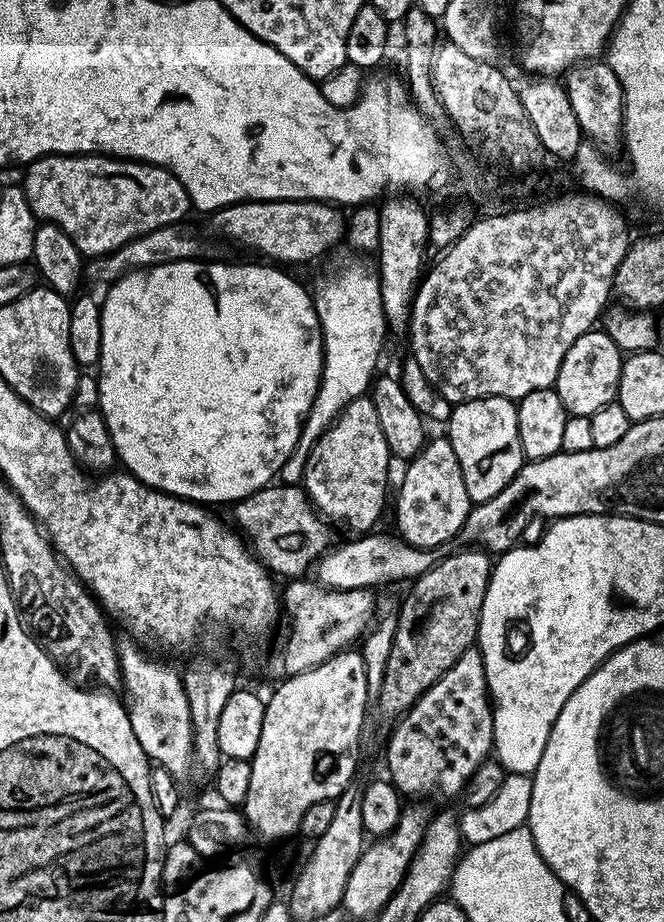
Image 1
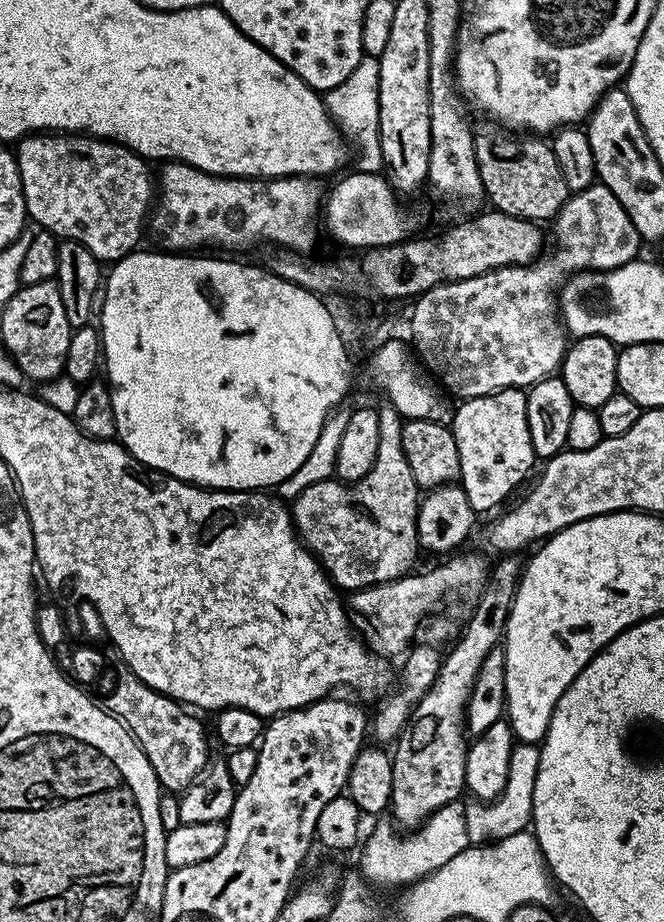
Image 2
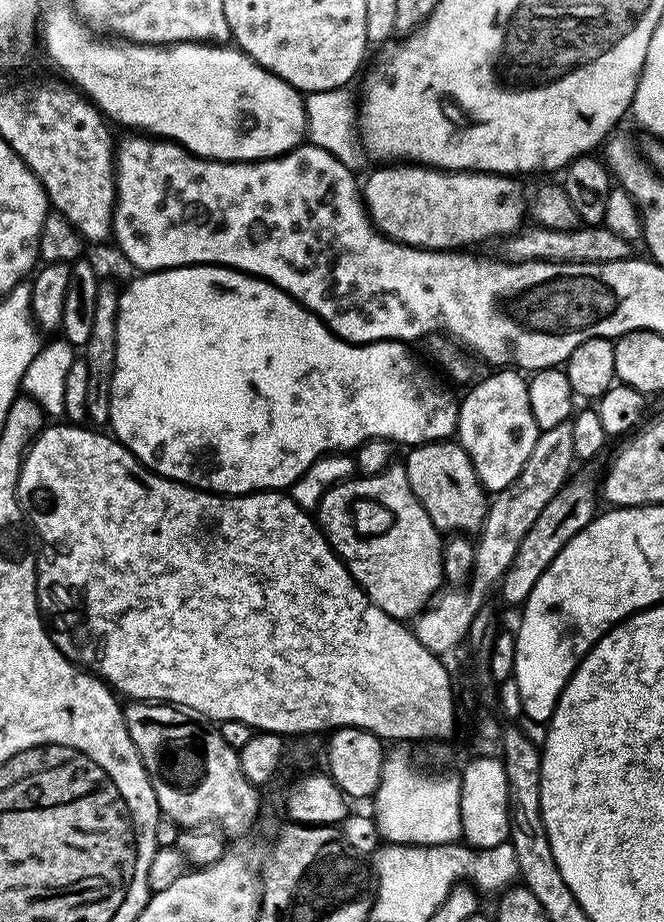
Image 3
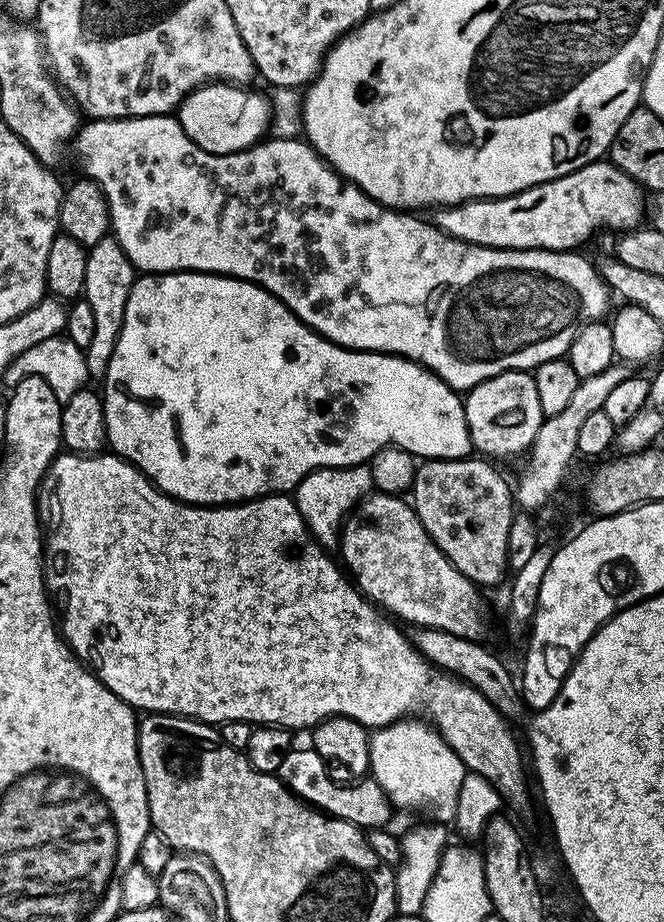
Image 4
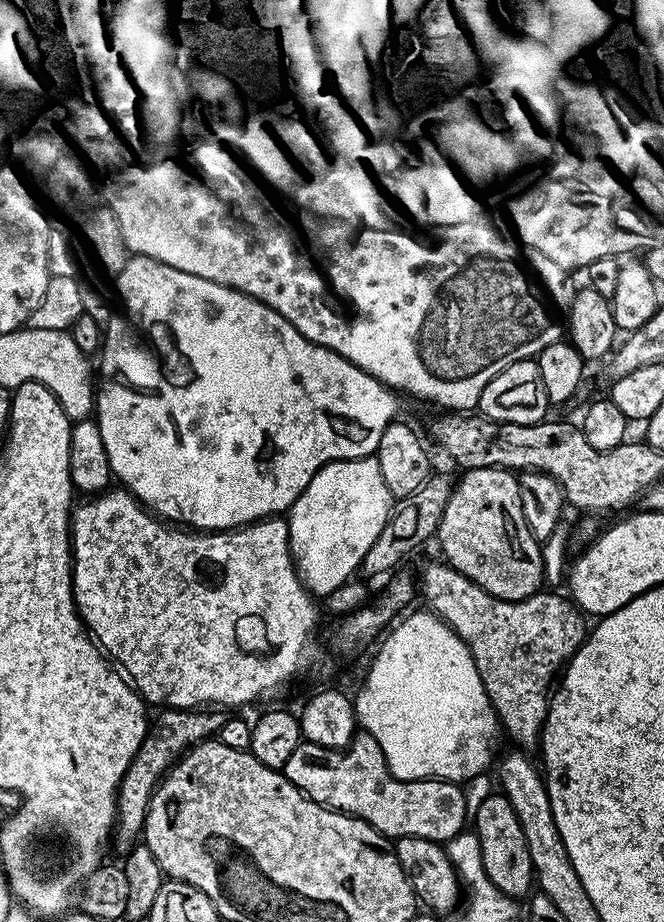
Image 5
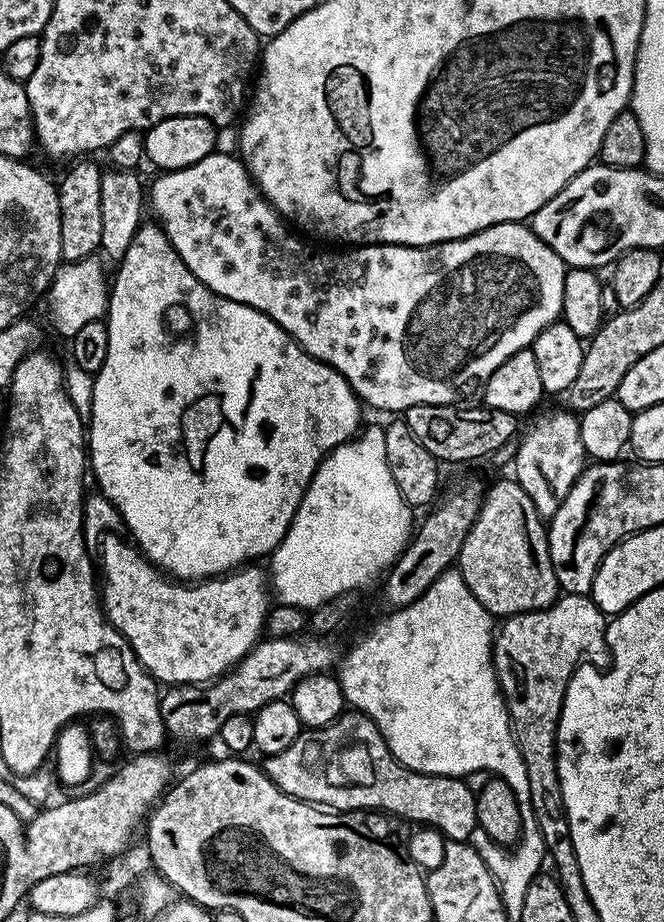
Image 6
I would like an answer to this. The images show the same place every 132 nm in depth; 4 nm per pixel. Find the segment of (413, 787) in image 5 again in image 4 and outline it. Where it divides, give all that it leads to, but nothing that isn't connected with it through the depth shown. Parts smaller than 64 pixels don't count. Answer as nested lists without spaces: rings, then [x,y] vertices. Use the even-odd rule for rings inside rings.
[[[308,746],[293,747],[292,751],[286,754],[278,775],[281,782],[305,804],[311,804],[313,808],[327,815],[355,824],[361,830],[384,828],[392,812],[394,813],[394,806],[376,780],[365,778],[350,784],[341,784],[340,781],[332,779],[320,755]]]

